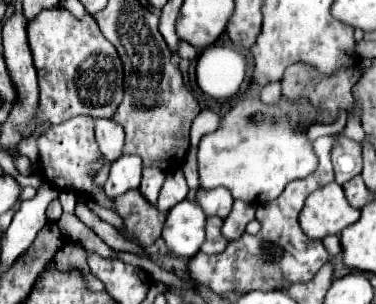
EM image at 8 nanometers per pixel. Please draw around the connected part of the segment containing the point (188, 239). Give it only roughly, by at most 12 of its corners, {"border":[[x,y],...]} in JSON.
{"border":[[197,202],[169,210],[163,240],[191,258],[205,242],[207,216]]}

